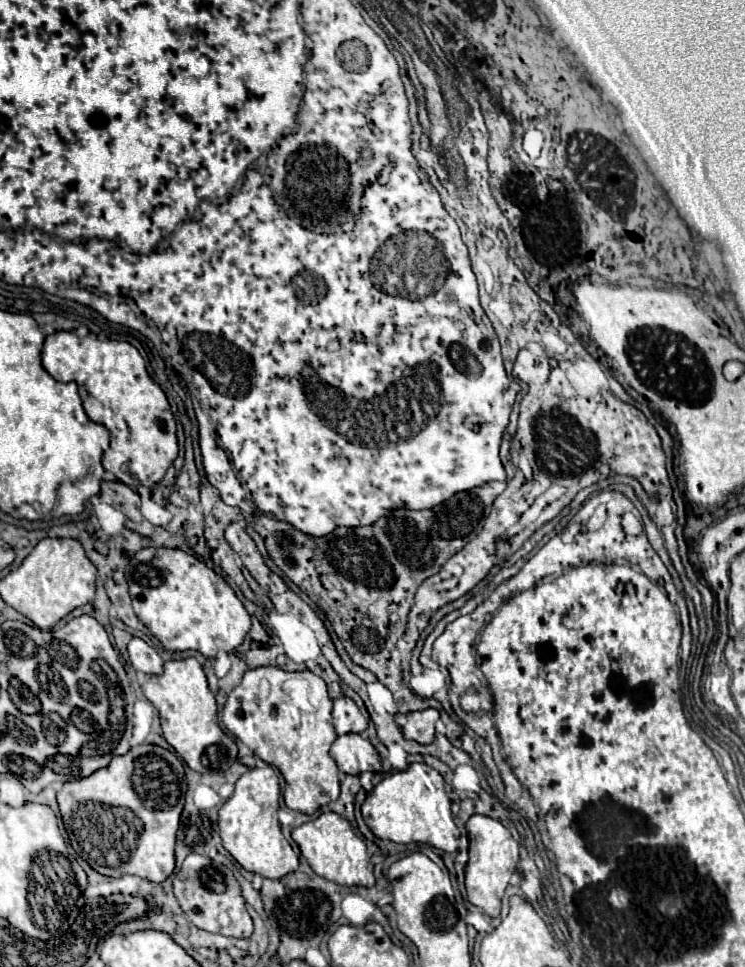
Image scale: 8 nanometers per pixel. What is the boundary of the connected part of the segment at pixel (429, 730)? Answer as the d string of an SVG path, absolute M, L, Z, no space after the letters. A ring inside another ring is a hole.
M433 708L407 714L407 724L403 726L405 740L415 740L419 744L431 744L435 740L435 722L439 712Z

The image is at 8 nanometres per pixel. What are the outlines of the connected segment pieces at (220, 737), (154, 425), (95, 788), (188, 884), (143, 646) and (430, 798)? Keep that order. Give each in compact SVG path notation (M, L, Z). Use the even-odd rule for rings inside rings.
M195 658L165 662L165 672L161 676L147 676L141 688L161 716L165 740L191 770L201 774L225 772L235 762L237 744L219 726L215 696L211 694L203 668Z
M58 331L47 336L41 358L55 380L77 382L87 416L109 430L111 446L103 452L103 468L129 488L161 482L179 454L177 424L165 392L147 376L139 350L129 342L99 339L93 333L77 338L74 331Z
M151 744L133 746L125 756L115 756L107 768L97 770L95 774L91 774L91 776L87 776L87 778L81 778L81 780L63 784L61 792L57 794L57 802L59 802L59 812L61 812L61 818L63 818L67 836L69 836L69 840L71 840L71 846L73 846L75 852L77 852L93 870L97 870L99 874L113 876L113 878L119 878L119 876L123 876L123 874L135 874L135 876L147 878L147 880L151 880L151 882L163 882L163 880L167 880L167 878L171 876L171 872L175 869L174 850L177 831L179 829L179 816L181 816L183 802L185 802L185 770L183 770L183 762L181 762L173 752L169 752L169 750L165 750L165 748L159 748L159 746L151 746Z
M189 854L173 878L173 890L179 906L197 928L233 938L249 938L253 934L253 920L245 908L241 886L227 866L215 864L207 856Z
M133 638L127 646L127 652L129 652L129 662L133 664L133 668L137 672L145 672L145 674L161 674L163 672L161 656L145 640Z
M411 764L403 772L393 772L383 778L365 798L361 814L369 830L381 840L397 844L423 842L445 852L459 848L459 828L453 822L451 800L445 792L443 776L427 764Z

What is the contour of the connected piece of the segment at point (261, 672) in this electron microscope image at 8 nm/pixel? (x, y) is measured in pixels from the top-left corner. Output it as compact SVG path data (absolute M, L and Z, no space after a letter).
M263 666L245 672L241 684L229 694L223 712L221 722L225 728L235 734L245 746L253 750L255 756L265 760L267 764L281 770L287 786L283 792L283 800L291 810L315 814L321 806L327 806L329 802L339 798L339 778L337 778L337 764L329 754L329 748L333 740L337 738L337 732L331 724L331 708L333 702L327 694L325 682L315 676L313 672L285 672L277 666Z

